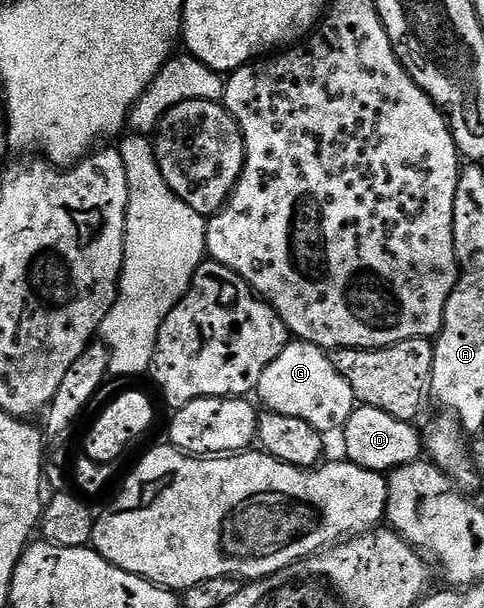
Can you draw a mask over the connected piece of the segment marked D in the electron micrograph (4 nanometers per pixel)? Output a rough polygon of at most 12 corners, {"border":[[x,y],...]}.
{"border":[[368,404],[341,429],[350,463],[390,473],[420,459],[414,423]]}

